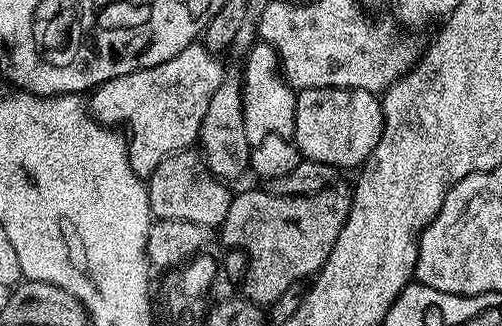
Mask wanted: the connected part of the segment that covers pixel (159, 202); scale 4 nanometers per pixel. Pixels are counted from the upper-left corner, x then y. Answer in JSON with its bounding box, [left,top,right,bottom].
[146,151,232,230]

